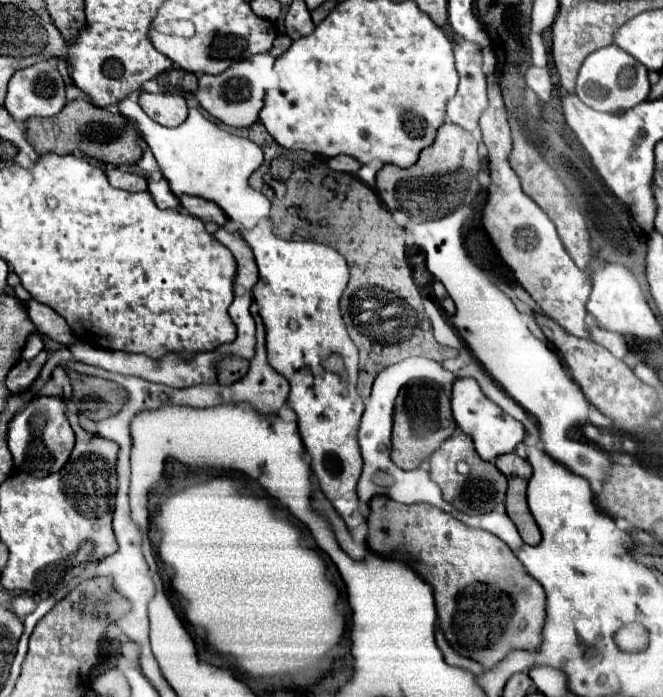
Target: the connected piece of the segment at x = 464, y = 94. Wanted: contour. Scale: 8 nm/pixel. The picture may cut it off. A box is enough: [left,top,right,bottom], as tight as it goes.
[448,36,488,140]

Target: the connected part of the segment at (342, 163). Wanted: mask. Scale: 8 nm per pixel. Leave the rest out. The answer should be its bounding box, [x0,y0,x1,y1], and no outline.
[328,156,362,174]

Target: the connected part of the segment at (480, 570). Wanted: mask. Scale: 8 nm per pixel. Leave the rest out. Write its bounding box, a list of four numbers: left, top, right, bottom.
[366,496,546,668]

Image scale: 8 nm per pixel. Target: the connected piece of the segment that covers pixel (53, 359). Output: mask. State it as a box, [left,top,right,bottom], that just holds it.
[40,348,72,384]

